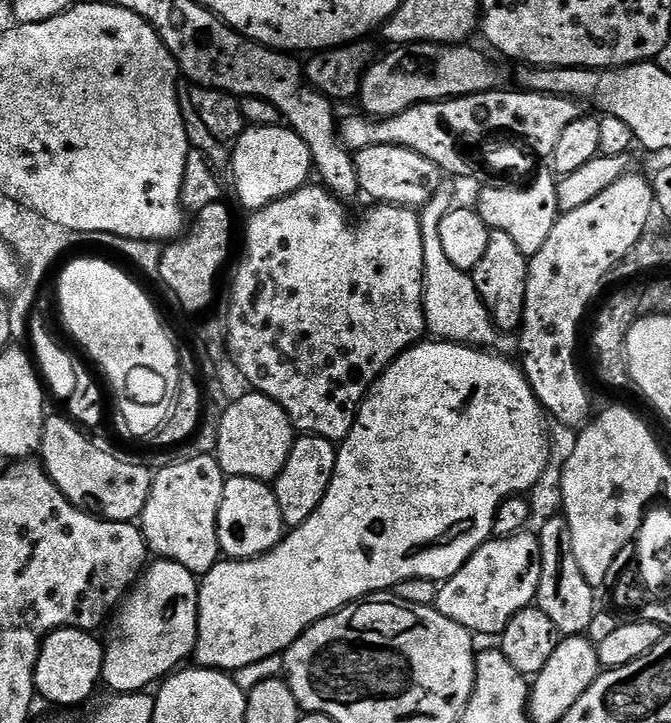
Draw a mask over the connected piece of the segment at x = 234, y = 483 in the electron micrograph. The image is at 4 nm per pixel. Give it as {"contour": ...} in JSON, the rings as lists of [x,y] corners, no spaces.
{"contour":[[[229,476],[225,479],[216,529],[220,551],[230,560],[253,560],[271,548],[277,548],[286,535],[286,525],[282,510],[278,510],[275,491],[265,481],[245,476]]]}

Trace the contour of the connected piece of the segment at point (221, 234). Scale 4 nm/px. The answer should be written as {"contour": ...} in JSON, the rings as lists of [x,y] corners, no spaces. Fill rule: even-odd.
{"contour":[[[207,204],[195,213],[196,222],[193,226],[191,223],[186,235],[169,243],[161,254],[158,279],[188,312],[204,312],[211,306],[216,296],[220,271],[228,264],[228,255],[232,252],[232,212],[225,204]]]}

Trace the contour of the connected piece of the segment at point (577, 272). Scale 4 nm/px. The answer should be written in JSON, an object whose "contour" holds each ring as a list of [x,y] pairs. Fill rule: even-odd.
{"contour":[[[629,174],[618,178],[614,186],[606,186],[602,194],[598,194],[598,198],[590,198],[586,206],[578,206],[578,210],[570,210],[557,216],[554,230],[550,230],[550,238],[546,238],[542,250],[538,250],[538,254],[531,256],[528,261],[524,322],[518,329],[518,360],[545,413],[555,423],[557,420],[573,430],[587,424],[593,411],[588,388],[580,377],[579,366],[576,365],[576,335],[580,332],[580,323],[583,322],[588,307],[589,312],[593,307],[592,299],[595,298],[604,276],[605,280],[611,277],[612,267],[622,258],[626,258],[626,254],[630,254],[638,238],[646,235],[652,212],[654,216],[649,177],[636,175]]]}

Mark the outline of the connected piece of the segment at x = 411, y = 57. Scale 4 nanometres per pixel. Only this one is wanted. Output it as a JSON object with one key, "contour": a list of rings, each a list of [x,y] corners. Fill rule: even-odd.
{"contour":[[[463,43],[459,44],[406,44],[403,46],[396,46],[391,49],[392,53],[389,56],[384,56],[380,61],[369,63],[368,67],[364,69],[363,76],[360,77],[360,91],[358,93],[358,101],[365,113],[373,118],[379,118],[381,116],[393,116],[394,114],[402,114],[402,110],[410,110],[410,106],[415,104],[425,104],[426,102],[434,102],[435,100],[453,100],[459,96],[473,96],[479,92],[491,92],[497,87],[496,84],[500,80],[500,76],[496,73],[496,68],[479,52],[476,48],[464,48]]]}

